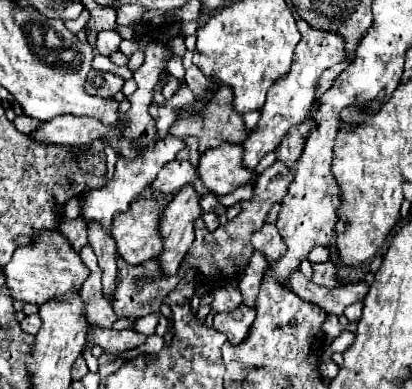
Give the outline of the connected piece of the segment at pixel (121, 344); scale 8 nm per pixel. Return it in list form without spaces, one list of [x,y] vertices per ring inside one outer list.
[[[90,326],[90,329],[88,329],[88,341],[104,347],[104,352],[110,354],[134,349],[134,347],[142,345],[146,339],[148,339],[146,335],[136,333],[136,331],[132,331],[132,328],[116,331]]]

